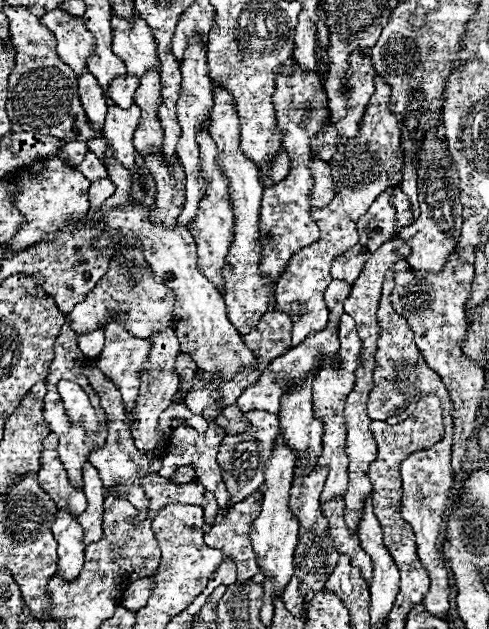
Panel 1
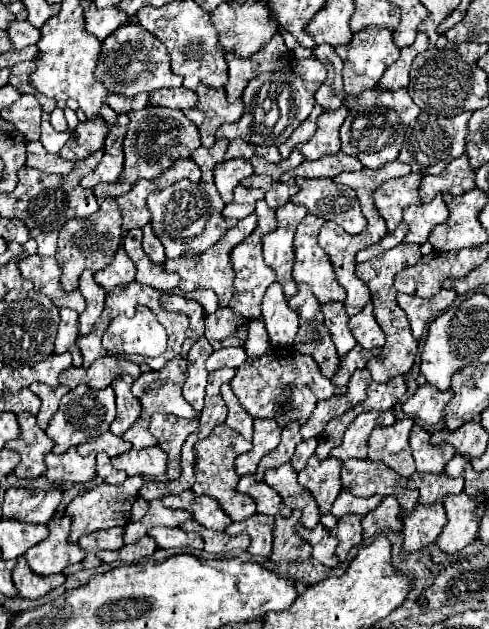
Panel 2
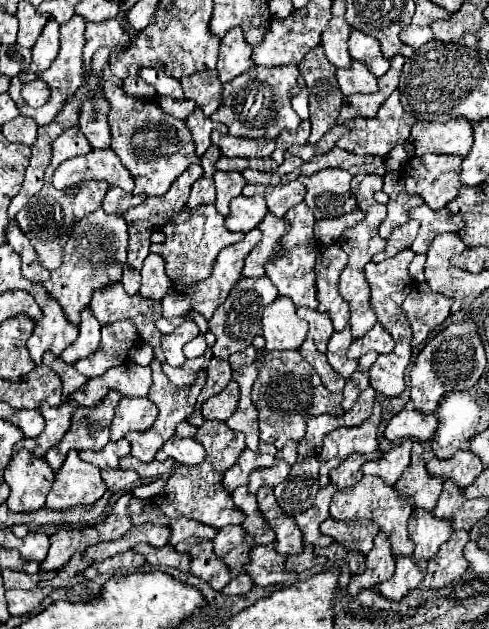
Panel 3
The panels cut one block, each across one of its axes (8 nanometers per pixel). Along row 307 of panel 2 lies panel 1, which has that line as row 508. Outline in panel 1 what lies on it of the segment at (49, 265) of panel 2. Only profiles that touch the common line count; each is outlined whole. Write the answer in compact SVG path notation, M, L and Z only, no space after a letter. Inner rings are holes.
M50 434L44 438L44 450L40 456L40 470L38 470L38 484L56 502L56 508L68 508L74 516L80 516L86 508L86 498L82 490L76 490L68 484L66 470L56 454L56 436Z

